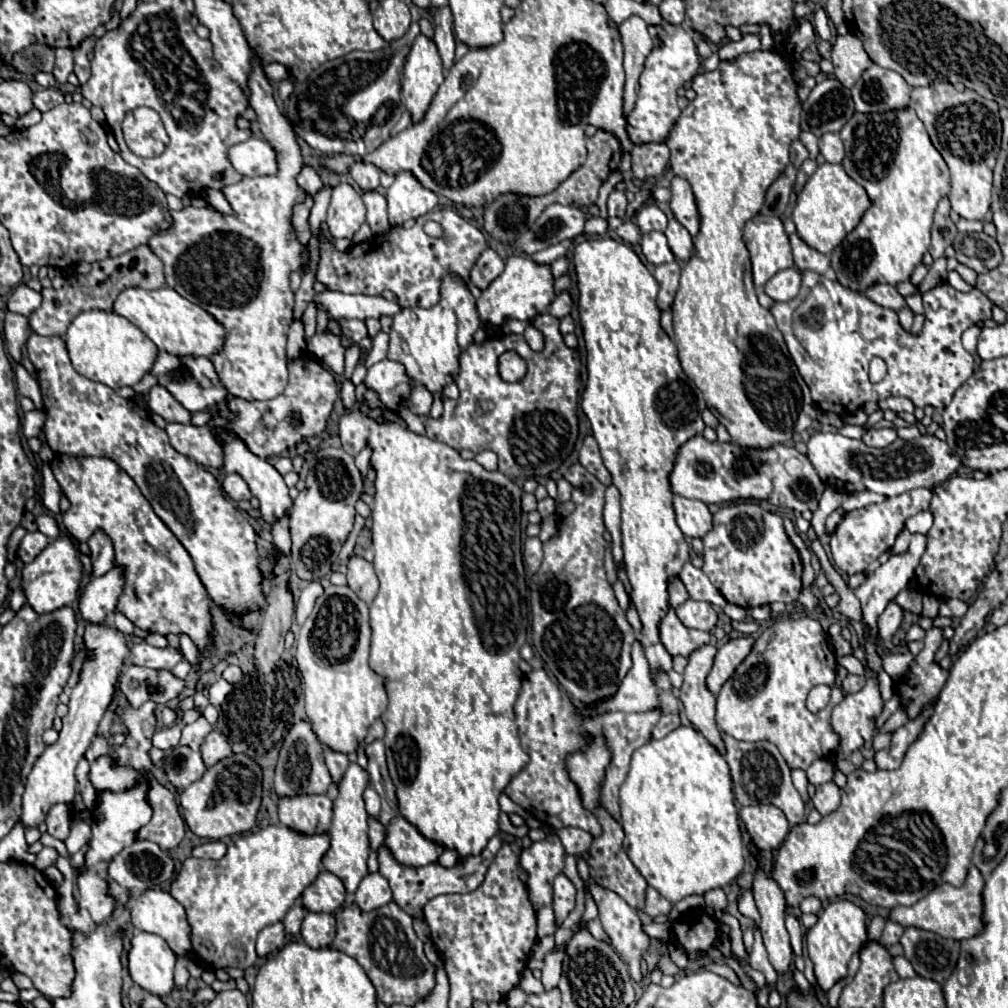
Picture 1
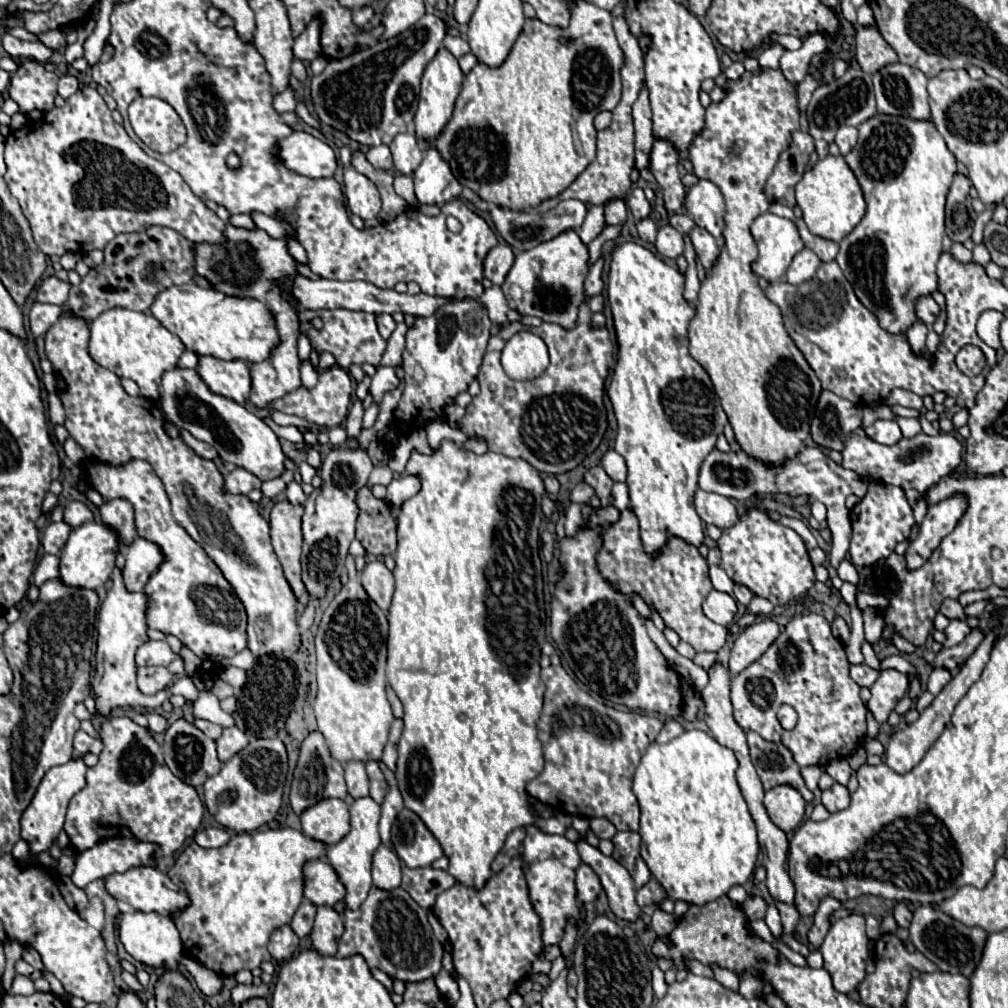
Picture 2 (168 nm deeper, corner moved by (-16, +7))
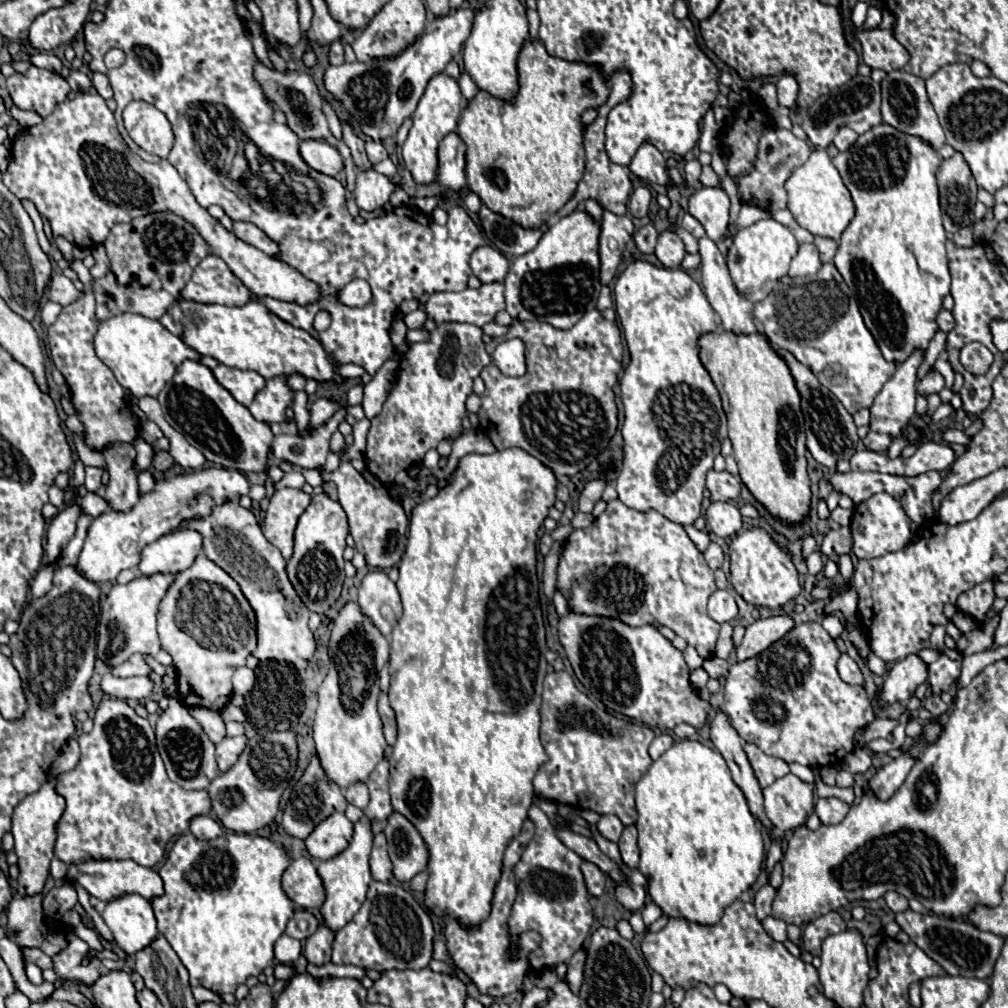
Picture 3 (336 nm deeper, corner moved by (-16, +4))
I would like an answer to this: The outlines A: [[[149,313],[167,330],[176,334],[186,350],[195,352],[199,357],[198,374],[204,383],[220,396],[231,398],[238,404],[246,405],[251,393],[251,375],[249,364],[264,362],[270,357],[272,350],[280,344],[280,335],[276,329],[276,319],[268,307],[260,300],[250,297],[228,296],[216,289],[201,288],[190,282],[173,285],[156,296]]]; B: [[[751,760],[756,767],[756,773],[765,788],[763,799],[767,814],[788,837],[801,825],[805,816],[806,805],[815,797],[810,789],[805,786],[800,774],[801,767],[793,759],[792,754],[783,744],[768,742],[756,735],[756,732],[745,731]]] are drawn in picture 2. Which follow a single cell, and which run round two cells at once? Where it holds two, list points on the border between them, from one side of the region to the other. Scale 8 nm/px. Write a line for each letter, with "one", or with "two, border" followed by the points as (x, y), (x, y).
A: two, border (199, 357), (204, 354), (227, 360), (242, 359), (248, 364)
B: two, border (765, 791), (779, 783), (791, 784), (807, 802)

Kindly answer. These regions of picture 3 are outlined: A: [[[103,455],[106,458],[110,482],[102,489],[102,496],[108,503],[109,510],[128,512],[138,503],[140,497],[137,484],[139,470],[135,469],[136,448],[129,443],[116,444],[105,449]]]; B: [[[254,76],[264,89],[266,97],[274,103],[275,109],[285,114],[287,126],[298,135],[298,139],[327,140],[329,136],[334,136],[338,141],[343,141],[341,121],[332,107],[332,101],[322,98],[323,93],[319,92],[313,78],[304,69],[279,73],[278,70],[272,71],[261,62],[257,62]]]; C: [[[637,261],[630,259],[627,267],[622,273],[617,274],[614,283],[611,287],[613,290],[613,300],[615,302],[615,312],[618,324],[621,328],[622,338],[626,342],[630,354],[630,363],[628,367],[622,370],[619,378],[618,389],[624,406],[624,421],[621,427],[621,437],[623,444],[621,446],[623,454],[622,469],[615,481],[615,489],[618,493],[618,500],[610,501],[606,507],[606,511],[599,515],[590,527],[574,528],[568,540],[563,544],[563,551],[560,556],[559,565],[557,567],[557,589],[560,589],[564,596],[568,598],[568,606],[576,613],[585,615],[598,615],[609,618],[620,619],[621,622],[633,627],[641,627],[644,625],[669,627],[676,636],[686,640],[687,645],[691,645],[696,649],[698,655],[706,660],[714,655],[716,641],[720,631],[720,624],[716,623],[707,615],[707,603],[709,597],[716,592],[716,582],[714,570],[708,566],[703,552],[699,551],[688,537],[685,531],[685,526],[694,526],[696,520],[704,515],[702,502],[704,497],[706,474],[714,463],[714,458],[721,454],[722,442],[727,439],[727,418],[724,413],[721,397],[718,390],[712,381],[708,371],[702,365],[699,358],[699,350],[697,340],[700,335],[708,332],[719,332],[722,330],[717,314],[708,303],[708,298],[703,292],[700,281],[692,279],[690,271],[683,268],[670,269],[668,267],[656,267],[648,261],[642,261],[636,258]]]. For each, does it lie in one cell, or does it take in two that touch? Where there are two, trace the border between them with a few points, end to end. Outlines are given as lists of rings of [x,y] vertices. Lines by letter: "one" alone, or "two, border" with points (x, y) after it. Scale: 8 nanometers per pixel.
A: one
B: two, border (324, 99), (322, 101), (322, 112), (331, 135)
C: two, border (618, 500), (642, 512), (653, 509), (673, 522), (684, 526)

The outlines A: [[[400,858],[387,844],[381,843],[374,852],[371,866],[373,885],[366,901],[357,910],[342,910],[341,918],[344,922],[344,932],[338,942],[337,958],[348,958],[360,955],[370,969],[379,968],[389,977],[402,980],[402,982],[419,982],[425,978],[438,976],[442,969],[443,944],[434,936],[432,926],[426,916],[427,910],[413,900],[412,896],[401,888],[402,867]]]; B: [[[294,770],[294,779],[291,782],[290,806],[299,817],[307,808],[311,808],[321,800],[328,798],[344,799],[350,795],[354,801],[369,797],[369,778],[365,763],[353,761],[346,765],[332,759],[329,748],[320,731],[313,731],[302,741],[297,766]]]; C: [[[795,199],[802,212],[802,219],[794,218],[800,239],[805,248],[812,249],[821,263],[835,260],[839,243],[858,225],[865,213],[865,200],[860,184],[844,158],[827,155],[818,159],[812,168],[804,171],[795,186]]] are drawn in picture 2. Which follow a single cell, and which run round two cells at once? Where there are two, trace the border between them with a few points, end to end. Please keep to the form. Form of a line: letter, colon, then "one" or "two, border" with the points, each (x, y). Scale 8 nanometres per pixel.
A: two, border (372, 885), (382, 889), (400, 887)
B: two, border (343, 765), (344, 780), (348, 793)
C: two, border (802, 218), (805, 225), (813, 233), (838, 243)

